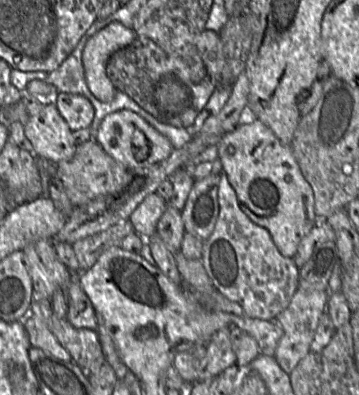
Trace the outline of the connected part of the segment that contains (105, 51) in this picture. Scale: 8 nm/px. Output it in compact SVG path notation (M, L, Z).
M114 21L86 42L82 51L84 78L90 93L99 101L111 102L117 90L106 75L106 64L117 50L130 45L137 35L133 28Z

